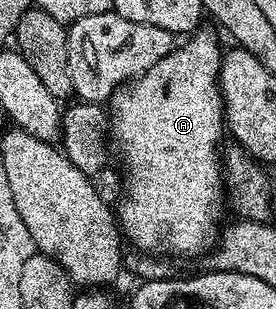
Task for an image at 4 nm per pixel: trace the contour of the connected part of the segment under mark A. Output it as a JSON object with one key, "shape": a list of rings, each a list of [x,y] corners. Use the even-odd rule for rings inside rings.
{"shape":[[[199,31],[190,39],[172,49],[165,59],[153,63],[149,71],[145,71],[141,76],[136,77],[134,81],[129,81],[122,85],[115,94],[112,95],[109,102],[109,141],[119,152],[119,157],[123,160],[123,185],[127,190],[123,193],[123,198],[117,205],[117,224],[121,230],[122,236],[127,237],[136,245],[138,252],[143,255],[167,255],[163,253],[172,253],[175,257],[191,257],[194,253],[202,254],[214,246],[220,232],[221,224],[219,220],[225,213],[225,186],[223,183],[223,167],[221,164],[221,145],[219,140],[225,137],[225,118],[223,115],[223,95],[219,91],[219,66],[221,64],[221,48],[210,37],[209,34]]]}

